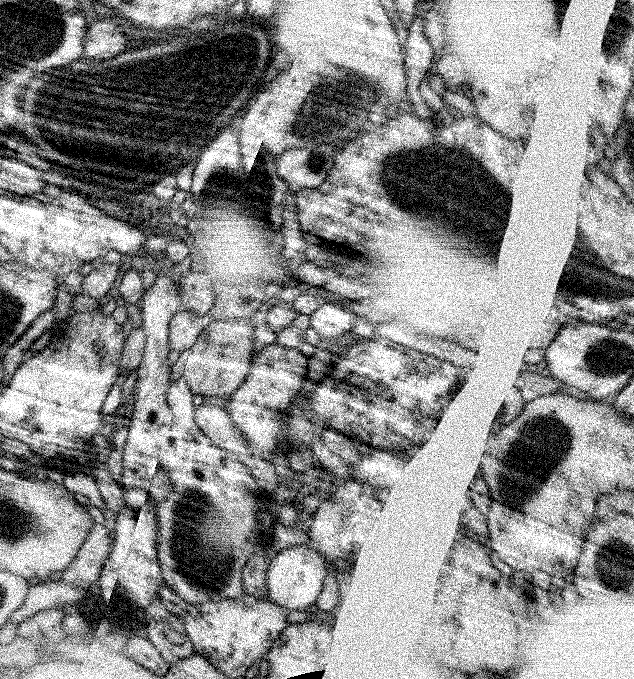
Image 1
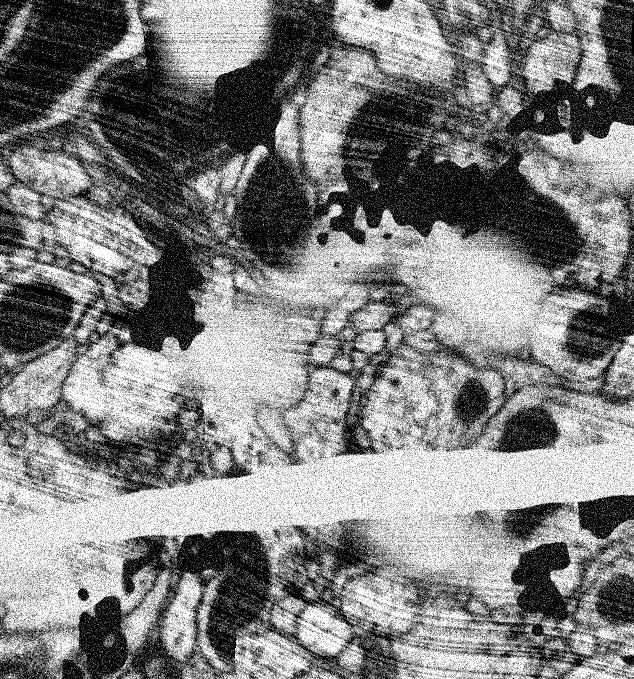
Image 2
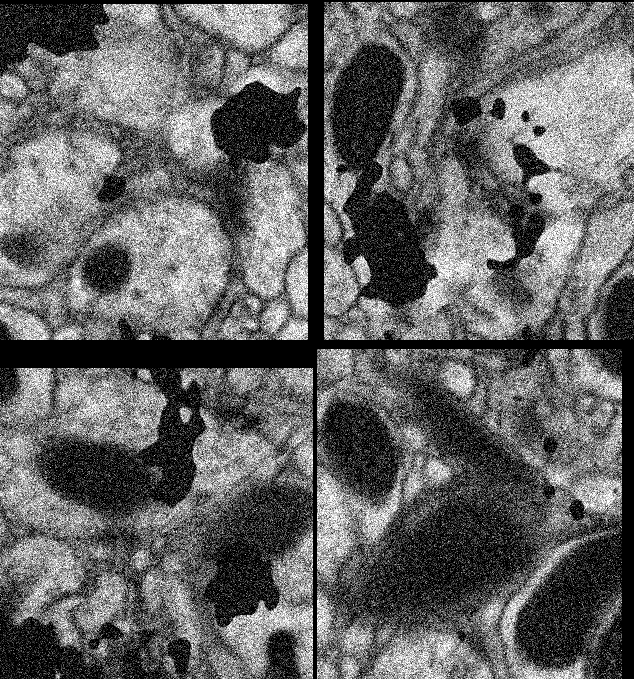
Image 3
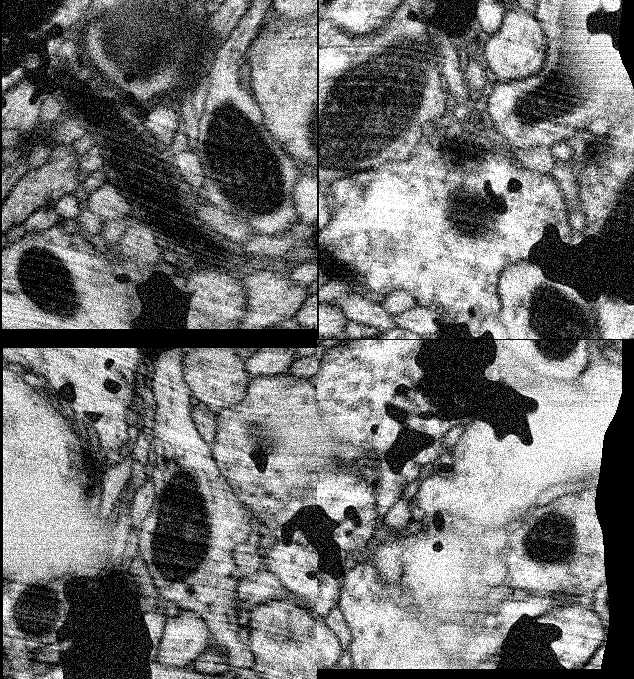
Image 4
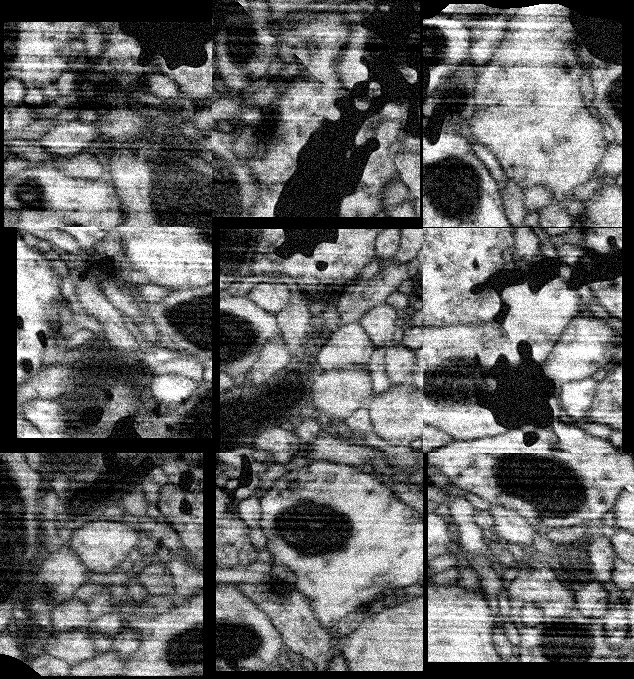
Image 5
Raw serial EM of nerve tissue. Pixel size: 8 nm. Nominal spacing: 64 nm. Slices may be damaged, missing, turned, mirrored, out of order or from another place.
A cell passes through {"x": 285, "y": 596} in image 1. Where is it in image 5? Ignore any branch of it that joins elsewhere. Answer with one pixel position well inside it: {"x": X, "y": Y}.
{"x": 586, "y": 346}

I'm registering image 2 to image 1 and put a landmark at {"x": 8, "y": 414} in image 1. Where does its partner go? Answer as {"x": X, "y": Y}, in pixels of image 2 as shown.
{"x": 79, "y": 388}

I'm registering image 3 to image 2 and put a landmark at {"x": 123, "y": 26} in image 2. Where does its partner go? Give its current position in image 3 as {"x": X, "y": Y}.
{"x": 516, "y": 631}

